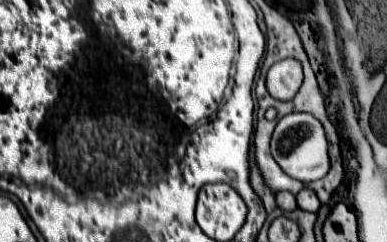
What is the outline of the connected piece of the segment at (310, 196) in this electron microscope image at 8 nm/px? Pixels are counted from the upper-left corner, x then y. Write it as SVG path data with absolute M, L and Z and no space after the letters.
M302 189L300 193L296 193L296 203L298 203L298 207L304 209L304 211L318 211L318 207L320 207L318 197L316 197L314 191L310 191L310 189Z

